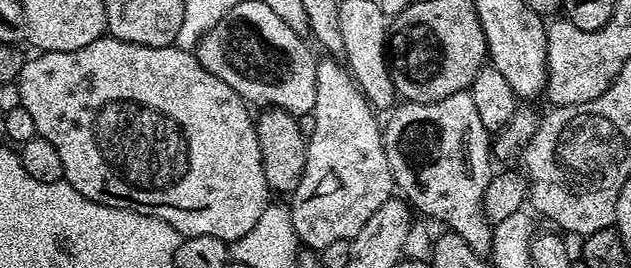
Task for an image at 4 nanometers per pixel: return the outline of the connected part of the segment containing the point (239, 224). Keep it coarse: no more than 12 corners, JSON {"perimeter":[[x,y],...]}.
{"perimeter":[[114,36],[17,79],[63,180],[180,237],[265,214],[253,112]]}

